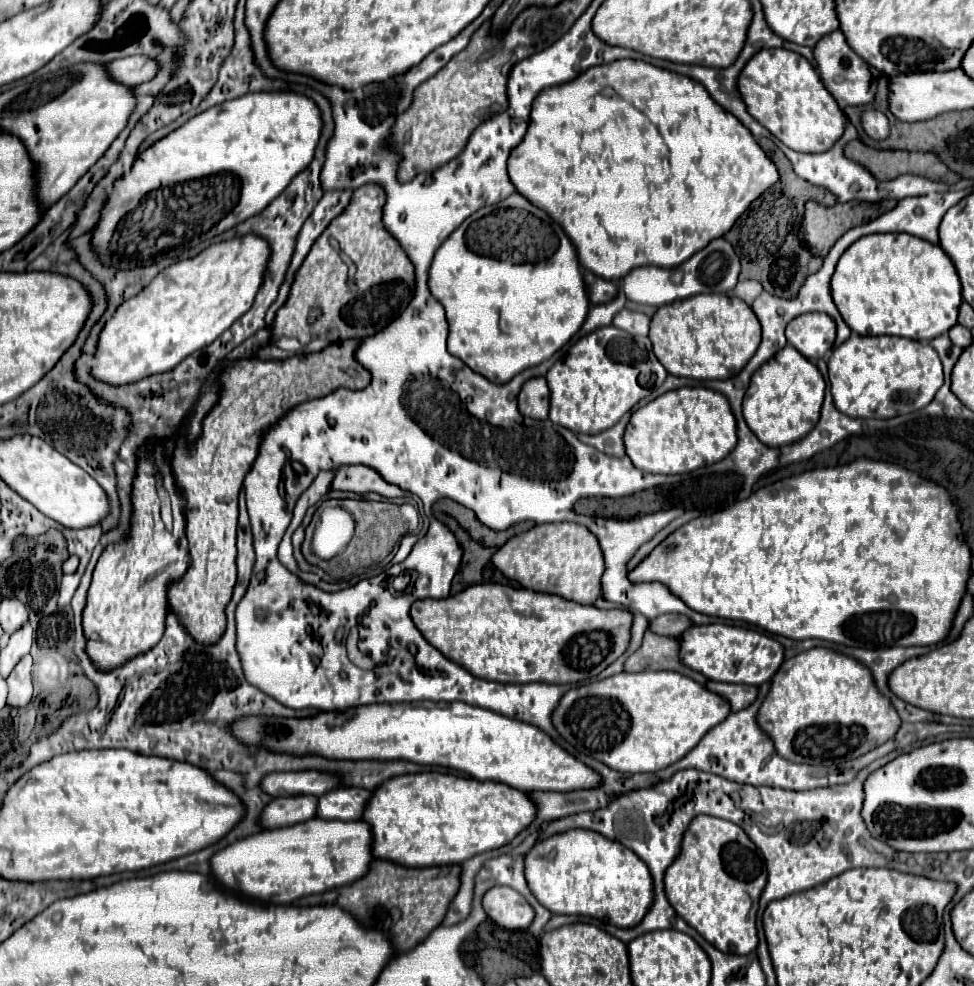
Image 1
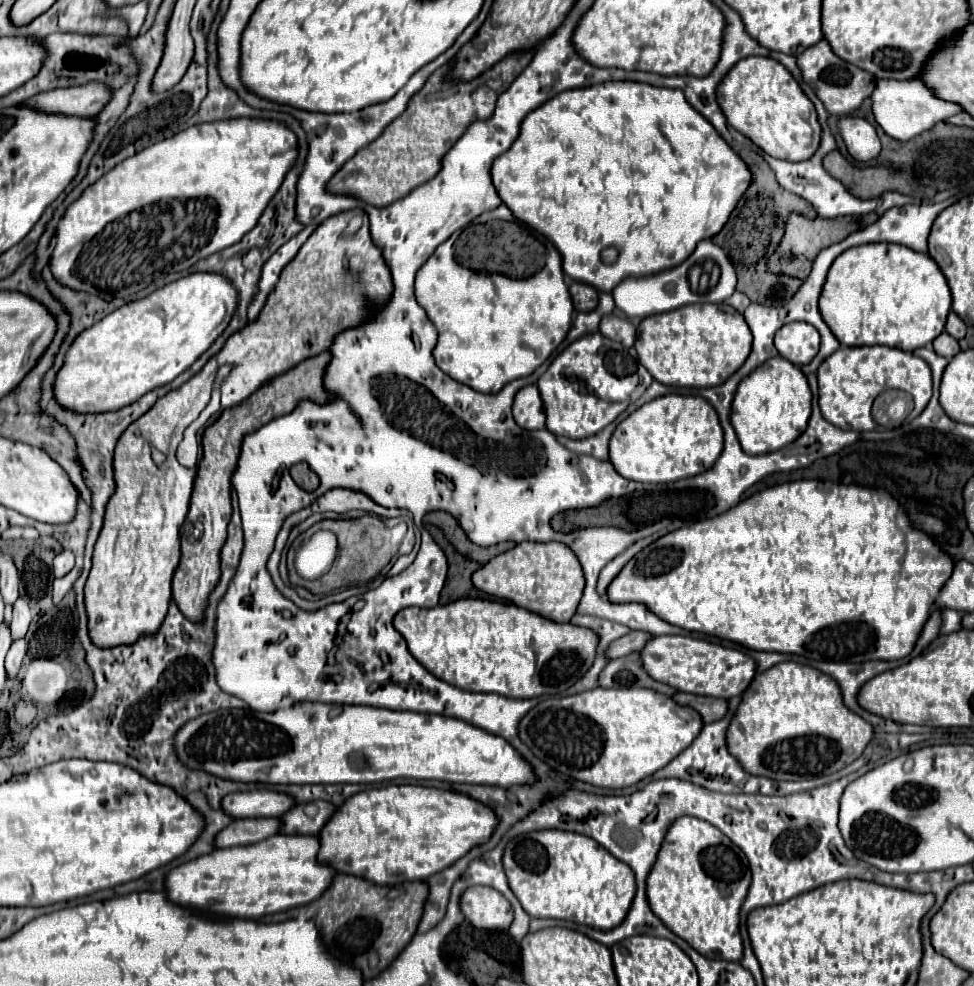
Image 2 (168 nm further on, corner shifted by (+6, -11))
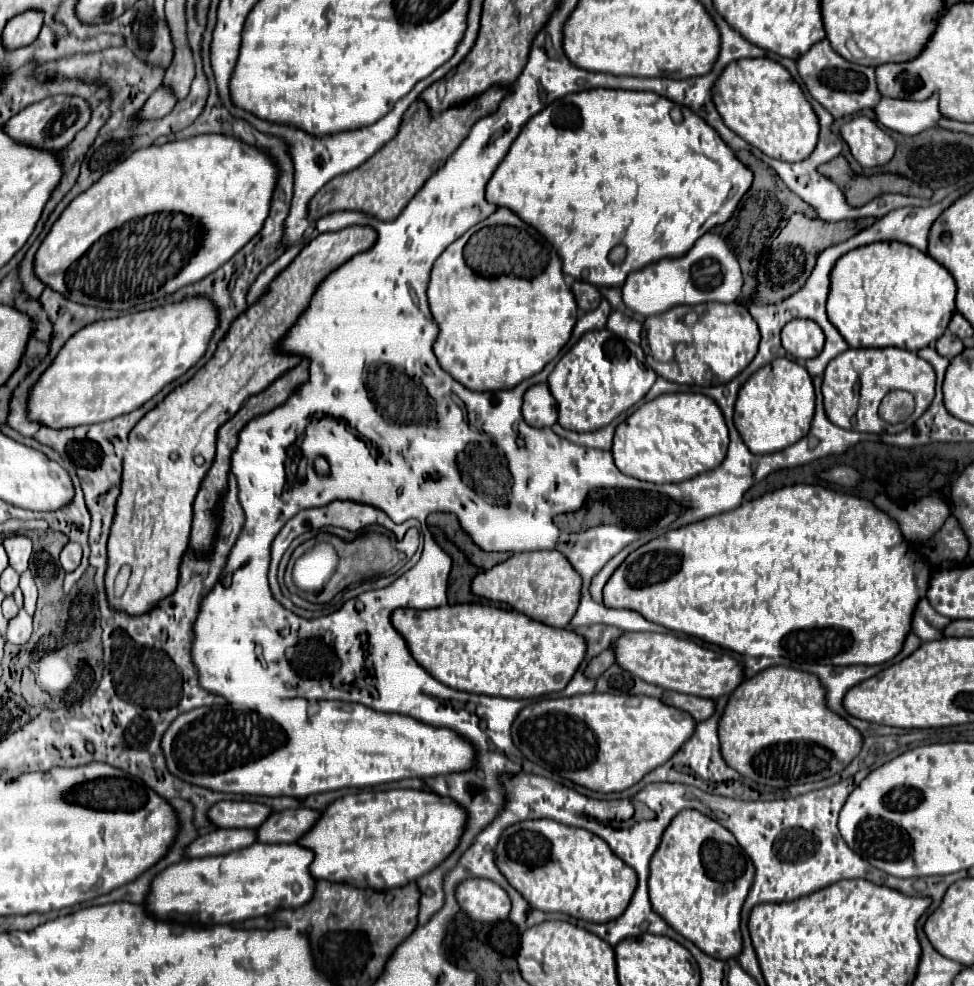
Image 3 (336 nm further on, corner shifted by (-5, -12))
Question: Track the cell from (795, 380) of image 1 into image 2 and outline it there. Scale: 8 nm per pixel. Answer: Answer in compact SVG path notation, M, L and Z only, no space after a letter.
M773 357L753 369L737 387L731 405L731 425L745 453L761 455L783 449L797 439L811 415L811 389L803 371L783 357Z

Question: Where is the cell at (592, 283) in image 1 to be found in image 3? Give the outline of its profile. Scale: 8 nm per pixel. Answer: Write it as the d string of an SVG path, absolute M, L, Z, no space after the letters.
M574 282L572 284L572 292L576 296L576 302L578 302L578 308L582 312L590 312L590 310L596 310L596 306L600 304L602 300L602 294L596 286L588 284L588 282Z

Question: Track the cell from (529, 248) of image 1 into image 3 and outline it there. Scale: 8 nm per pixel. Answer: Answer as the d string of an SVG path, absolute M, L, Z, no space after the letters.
M498 208L440 254L432 268L428 302L440 326L434 342L440 366L462 386L480 392L514 388L538 374L566 346L578 320L578 306L564 282L560 256L544 240L530 234L526 222L508 208Z

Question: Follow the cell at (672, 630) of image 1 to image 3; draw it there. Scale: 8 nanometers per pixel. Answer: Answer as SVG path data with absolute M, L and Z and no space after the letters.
M608 648L608 650L604 650L602 654L598 654L596 658L592 658L592 660L590 660L590 664L586 666L584 674L586 674L588 678L598 678L598 676L600 676L604 670L608 670L612 664L616 664L614 650L612 650L612 648Z

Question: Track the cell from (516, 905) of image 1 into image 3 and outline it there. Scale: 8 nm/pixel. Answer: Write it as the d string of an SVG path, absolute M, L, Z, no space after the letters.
M468 878L456 888L456 898L460 908L476 922L500 922L508 920L512 902L508 902L508 894L496 886L492 880L480 880L480 878Z

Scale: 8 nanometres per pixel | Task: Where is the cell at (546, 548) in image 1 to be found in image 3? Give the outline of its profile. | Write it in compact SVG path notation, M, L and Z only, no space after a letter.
M558 550L514 554L506 562L496 564L492 570L482 572L472 580L472 592L476 596L494 602L506 602L514 610L554 628L566 628L570 624L580 604L580 590L580 574L576 574L574 566Z

